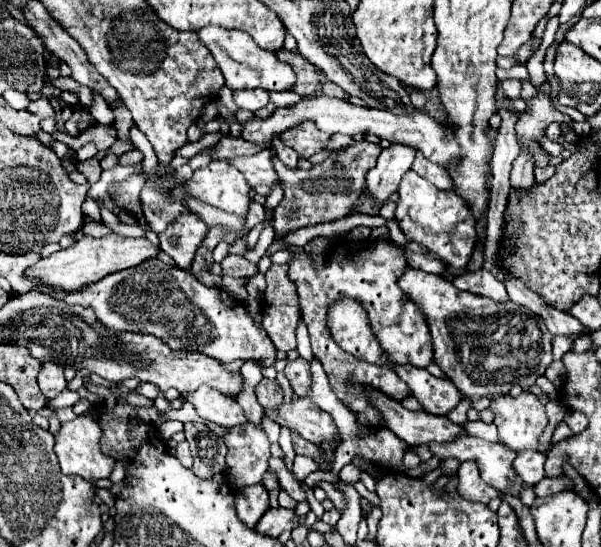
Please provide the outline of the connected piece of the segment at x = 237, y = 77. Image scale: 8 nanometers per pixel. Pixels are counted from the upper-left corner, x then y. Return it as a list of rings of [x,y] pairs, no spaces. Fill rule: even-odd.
[[[208,25],[196,33],[198,33],[200,41],[204,41],[204,45],[212,53],[212,57],[216,59],[216,63],[226,79],[226,85],[230,89],[256,89],[256,87],[260,87],[266,91],[284,91],[284,89],[294,85],[296,75],[290,69],[290,65],[278,61],[274,53],[260,49],[248,33],[230,31],[230,29],[218,27],[218,25]]]

